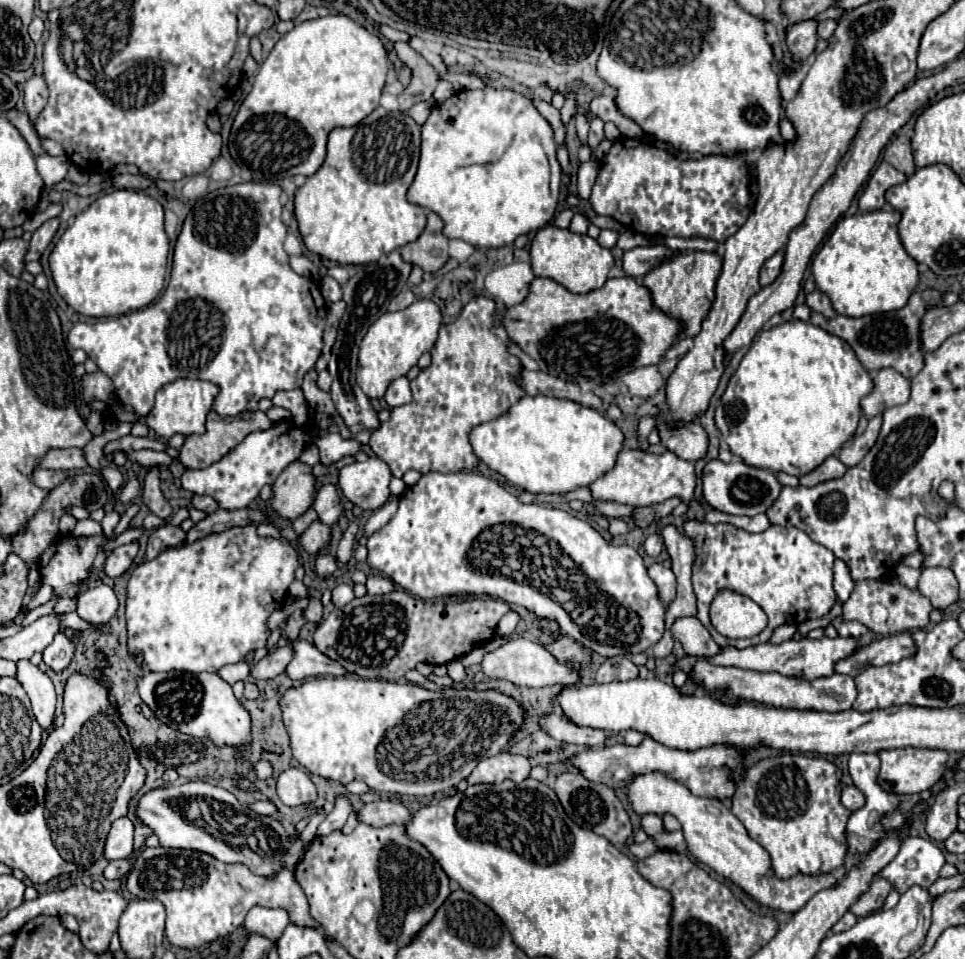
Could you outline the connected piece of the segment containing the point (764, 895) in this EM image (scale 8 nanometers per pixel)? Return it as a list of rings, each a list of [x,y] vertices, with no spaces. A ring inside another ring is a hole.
[[[647,773],[647,775],[635,777],[627,785],[627,799],[637,815],[645,815],[645,813],[675,815],[679,823],[683,825],[685,841],[691,855],[703,865],[711,867],[717,875],[735,883],[753,901],[757,901],[763,907],[783,911],[783,913],[797,913],[817,891],[837,885],[837,879],[831,873],[821,873],[813,877],[799,873],[789,879],[775,877],[771,869],[769,853],[757,841],[749,837],[743,823],[721,801],[695,797],[687,791],[687,787],[683,787],[681,783],[675,783],[673,779],[667,779],[663,773]]]

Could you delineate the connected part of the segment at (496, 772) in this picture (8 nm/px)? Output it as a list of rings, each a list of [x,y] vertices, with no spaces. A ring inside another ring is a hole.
[[[501,751],[495,757],[489,757],[481,761],[473,773],[467,777],[469,785],[475,783],[503,783],[505,779],[511,779],[515,783],[523,781],[529,777],[531,765],[527,757],[523,755],[513,755],[509,751]]]

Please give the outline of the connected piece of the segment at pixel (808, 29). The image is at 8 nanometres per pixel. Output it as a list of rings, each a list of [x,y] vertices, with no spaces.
[[[809,19],[793,25],[787,31],[787,47],[793,55],[793,61],[803,63],[815,49],[817,43],[817,21]]]

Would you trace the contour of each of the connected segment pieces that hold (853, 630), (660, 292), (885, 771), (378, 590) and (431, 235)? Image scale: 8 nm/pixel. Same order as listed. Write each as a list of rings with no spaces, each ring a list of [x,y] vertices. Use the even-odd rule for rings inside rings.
[[[835,617],[831,619],[831,625],[837,629],[837,633],[841,637],[859,637],[867,631],[867,627],[863,627],[861,623],[855,623],[855,621],[843,621],[841,617]]]
[[[685,251],[685,253],[675,253],[671,259],[667,259],[665,263],[661,263],[659,267],[655,267],[645,275],[643,285],[649,289],[653,305],[681,323],[681,331],[675,339],[675,345],[677,341],[685,337],[695,337],[699,333],[703,315],[707,315],[711,299],[715,297],[715,283],[719,271],[721,271],[721,257],[717,257],[715,253]]]
[[[903,747],[903,749],[889,749],[879,751],[881,757],[881,773],[879,773],[879,785],[885,791],[891,793],[923,793],[931,789],[947,771],[949,767],[949,753],[937,751],[937,749],[917,749],[917,747]]]
[[[383,575],[367,577],[367,593],[369,595],[385,595],[385,593],[391,593],[393,589],[395,589],[395,585],[391,583],[391,579],[387,579]]]
[[[429,213],[423,233],[415,241],[403,245],[401,255],[403,259],[407,259],[407,263],[419,265],[423,271],[433,273],[441,269],[449,259],[447,247],[449,239],[443,235],[443,221],[439,219],[439,215]]]

